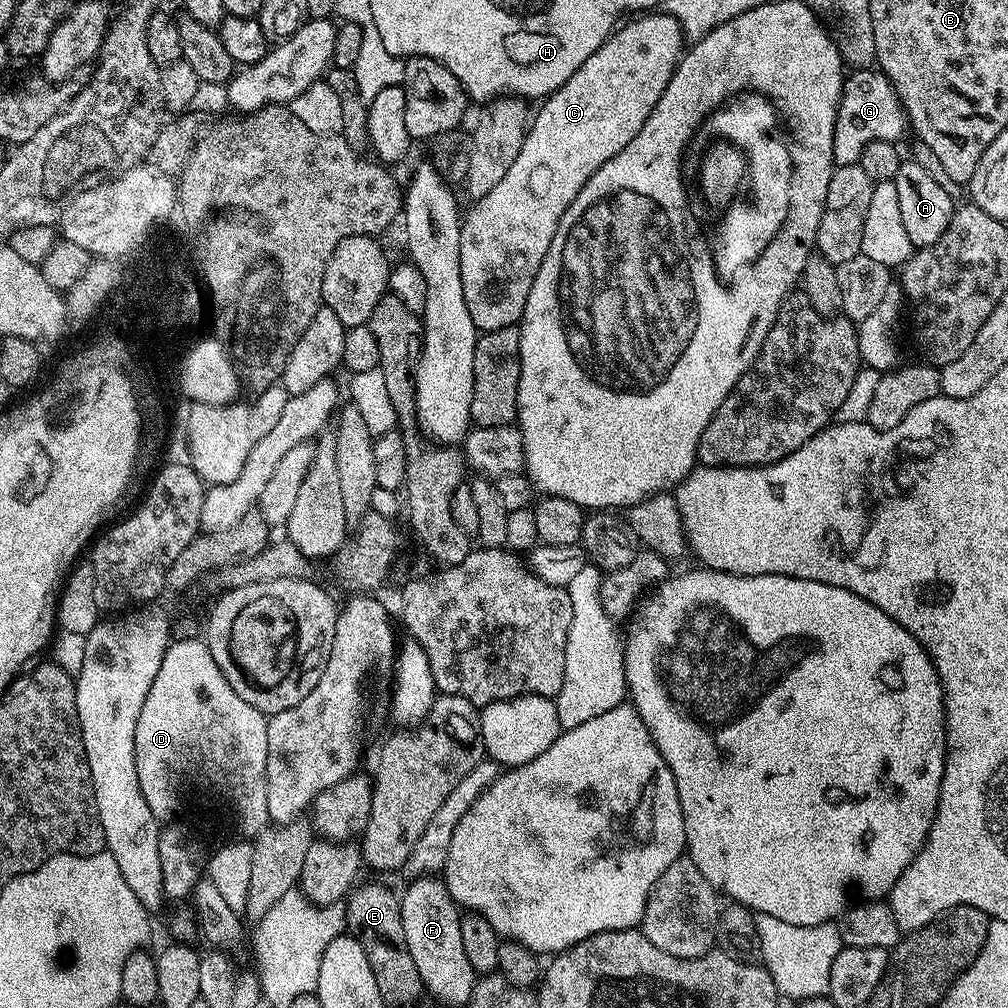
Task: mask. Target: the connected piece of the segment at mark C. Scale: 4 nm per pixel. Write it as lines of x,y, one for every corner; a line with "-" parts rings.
640,14
629,19
627,23
617,27
608,37
608,41
598,50
594,50
594,54
590,54
590,58
586,58
586,62
582,62
582,66
578,66
578,70
574,70
572,77
539,105
541,108
537,112
535,109
528,126
528,133
522,142
522,150
518,150
518,158
514,158
510,171
504,175
502,182
498,182
498,186
494,186
494,190
490,190
490,194
475,201
471,205
472,209
469,212
467,209
463,213
460,226
462,294
466,294
466,310
470,310
470,318
481,333
502,330
502,326
511,324
519,325
522,314
526,310
526,298
530,298
530,286
534,286
538,266
542,266
542,258
546,258
546,250
550,250
550,242
554,242
554,234
558,230
558,222
562,218
562,214
566,214
570,202
574,202
574,198
578,198
578,190
582,190
582,186
586,186
590,174
594,174
594,170
598,170
598,166
602,166
602,162
610,162
610,158
614,158
614,154
618,154
618,150
622,150
622,146
626,146
630,142
630,138
634,138
634,134
638,134
638,130
642,130
646,118
650,118
650,110
654,110
654,106
658,106
658,98
662,98
664,91
671,85
674,70
686,48
686,37
683,30
680,29
680,23
667,14

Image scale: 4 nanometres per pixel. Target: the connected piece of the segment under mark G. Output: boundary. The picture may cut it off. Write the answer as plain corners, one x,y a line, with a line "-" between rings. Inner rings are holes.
864,66
847,77
844,81
840,109
834,130
835,163
859,164
862,150
871,140
899,141
904,128
909,127
908,117
900,105
898,94
884,73
872,66

